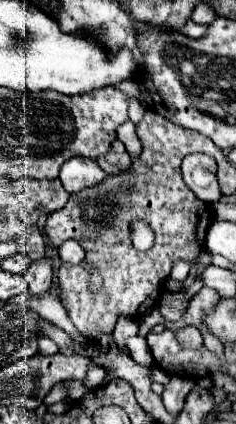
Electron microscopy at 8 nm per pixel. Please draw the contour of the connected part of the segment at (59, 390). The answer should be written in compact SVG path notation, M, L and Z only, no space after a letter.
M63 382L57 383L50 391L50 393L44 398L43 403L46 406L50 406L57 402L67 399L68 393Z

